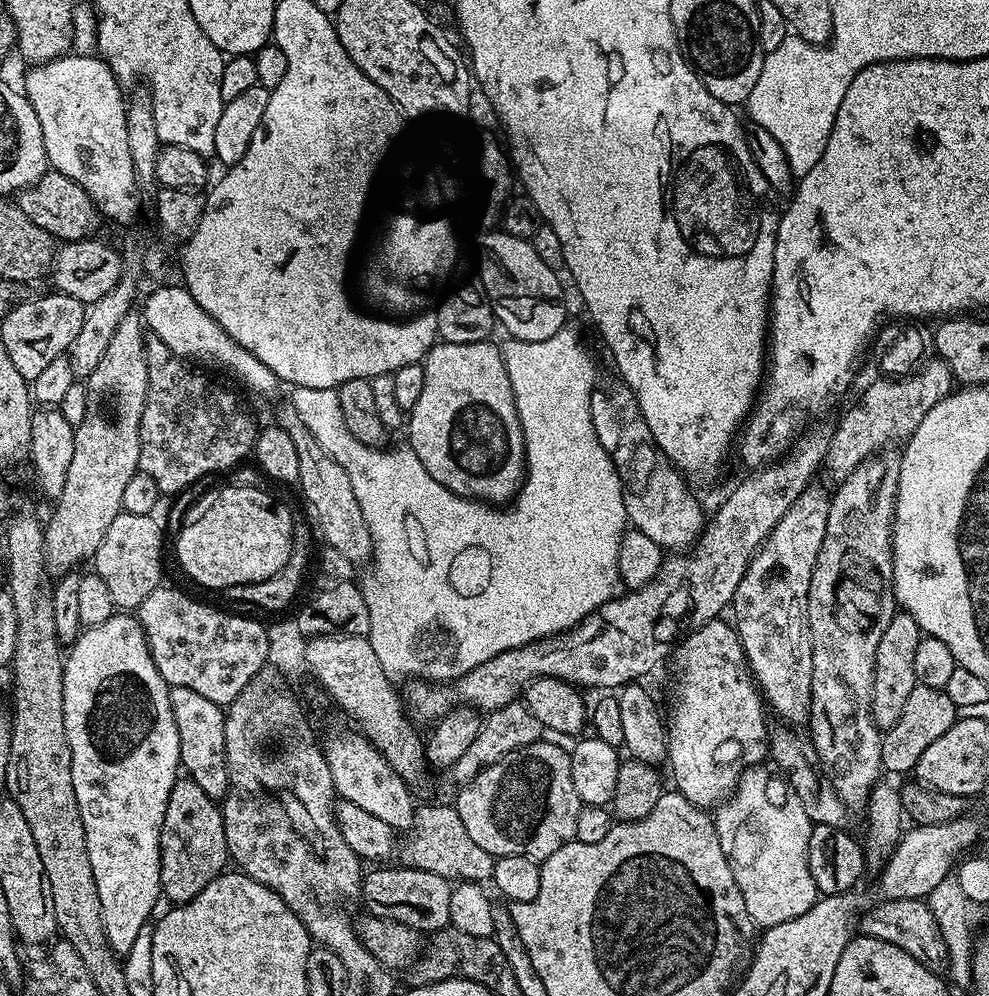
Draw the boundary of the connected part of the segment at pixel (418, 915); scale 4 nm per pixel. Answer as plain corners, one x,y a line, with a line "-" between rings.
376,866
372,873
365,875
362,880
362,901
369,913
373,916
390,918
394,922
402,922
406,926
415,928
421,934
431,934
439,928
449,927
448,919
450,918
450,894
453,885
444,880
438,874
430,874
426,870
417,868
405,868
395,866
396,868
384,868
388,866

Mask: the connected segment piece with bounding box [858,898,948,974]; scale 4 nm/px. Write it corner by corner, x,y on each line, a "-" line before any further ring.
898,898
873,903
860,913
858,932
861,936
890,942
890,946
898,946
898,950
906,950
906,954
918,958
918,962
922,962
937,974
945,971
948,958
946,938
942,938
942,930
938,922
934,922
934,914
927,899

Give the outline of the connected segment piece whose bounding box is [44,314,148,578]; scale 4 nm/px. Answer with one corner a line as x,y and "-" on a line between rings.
129,314
122,318
94,374
86,377
86,418
82,418
75,429
74,459
70,461
70,470
66,470
66,486
62,486
62,494
55,497
56,509
44,524
44,567
52,578
79,569
83,560
91,561
95,557
98,546
102,546
102,538
106,538
110,522
114,522
122,510
122,494
126,490
126,482
130,482
130,478
134,478
139,469
140,423
142,410
148,401
145,339
146,328
139,315

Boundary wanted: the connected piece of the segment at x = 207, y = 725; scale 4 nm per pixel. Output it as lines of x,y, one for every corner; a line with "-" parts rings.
186,686
172,688
170,706
174,710
174,722
178,726
180,763
187,779
198,782
198,786
202,786
202,790
206,790
206,794
210,794
212,800
223,801
228,792
225,709
219,704
210,702
210,698
202,698
202,694
194,690
186,690

